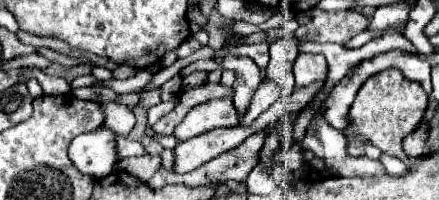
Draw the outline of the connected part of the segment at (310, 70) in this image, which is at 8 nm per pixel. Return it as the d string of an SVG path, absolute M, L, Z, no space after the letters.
M299 52L299 72L295 72L295 84L301 88L313 80L319 80L327 72L327 62L323 54L311 54L311 52Z

